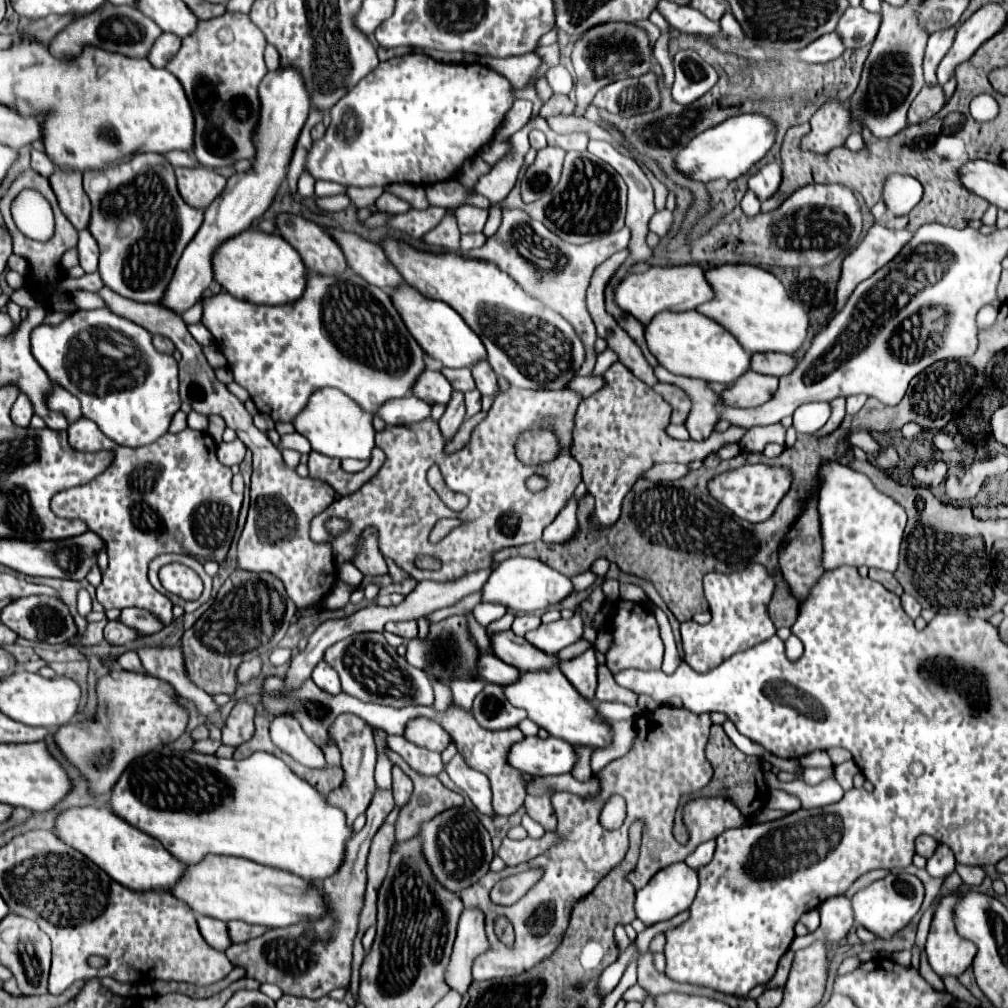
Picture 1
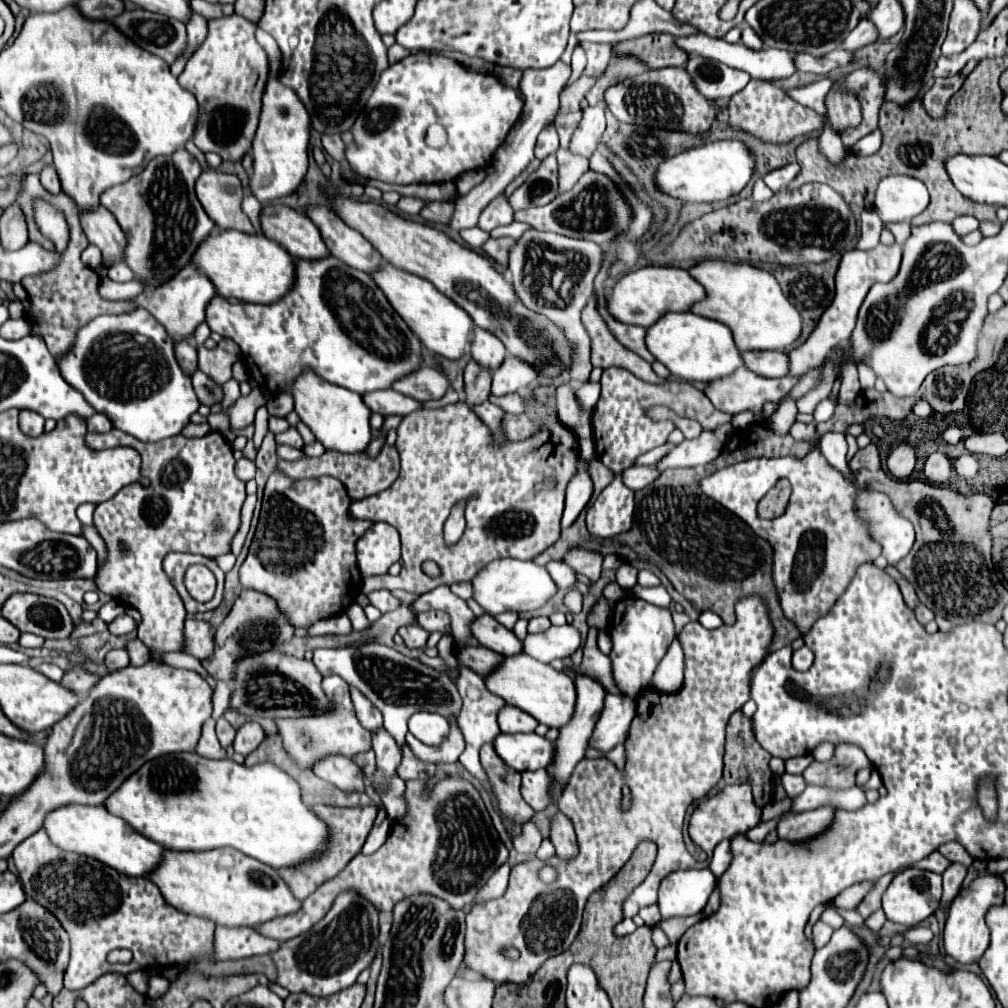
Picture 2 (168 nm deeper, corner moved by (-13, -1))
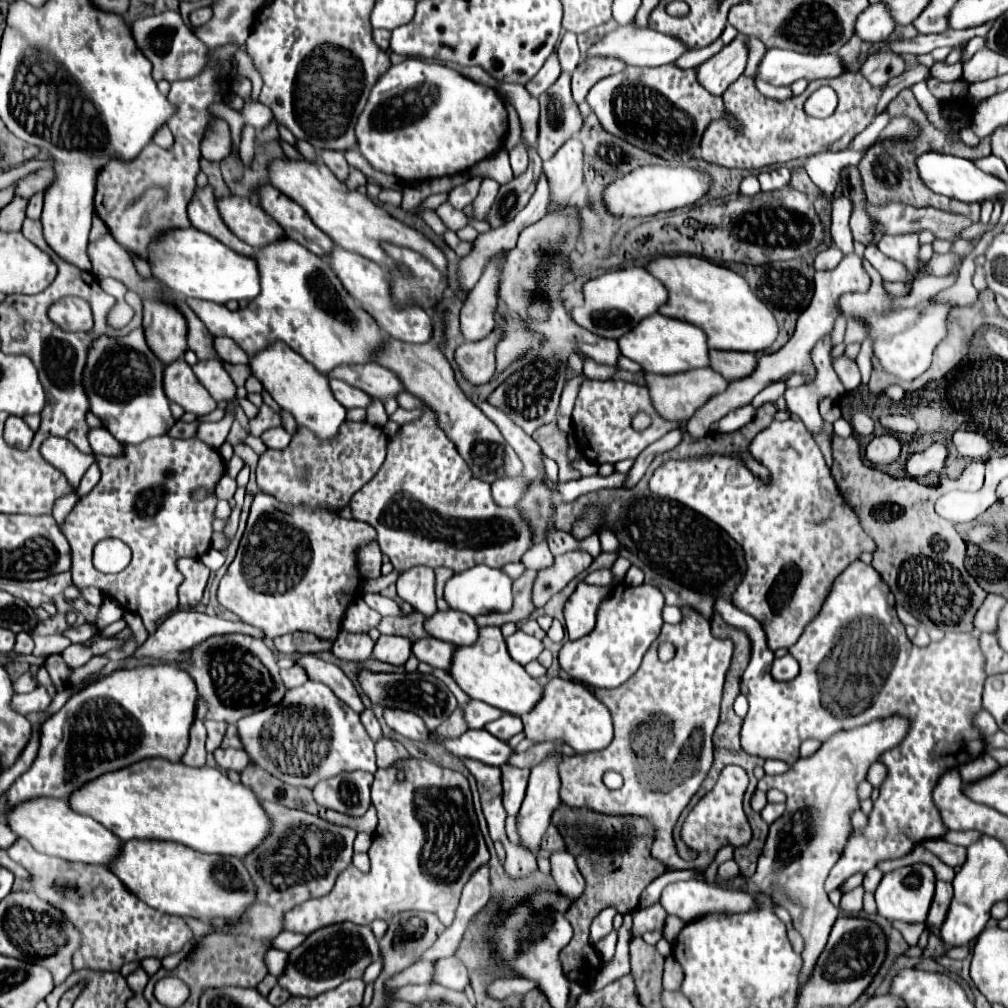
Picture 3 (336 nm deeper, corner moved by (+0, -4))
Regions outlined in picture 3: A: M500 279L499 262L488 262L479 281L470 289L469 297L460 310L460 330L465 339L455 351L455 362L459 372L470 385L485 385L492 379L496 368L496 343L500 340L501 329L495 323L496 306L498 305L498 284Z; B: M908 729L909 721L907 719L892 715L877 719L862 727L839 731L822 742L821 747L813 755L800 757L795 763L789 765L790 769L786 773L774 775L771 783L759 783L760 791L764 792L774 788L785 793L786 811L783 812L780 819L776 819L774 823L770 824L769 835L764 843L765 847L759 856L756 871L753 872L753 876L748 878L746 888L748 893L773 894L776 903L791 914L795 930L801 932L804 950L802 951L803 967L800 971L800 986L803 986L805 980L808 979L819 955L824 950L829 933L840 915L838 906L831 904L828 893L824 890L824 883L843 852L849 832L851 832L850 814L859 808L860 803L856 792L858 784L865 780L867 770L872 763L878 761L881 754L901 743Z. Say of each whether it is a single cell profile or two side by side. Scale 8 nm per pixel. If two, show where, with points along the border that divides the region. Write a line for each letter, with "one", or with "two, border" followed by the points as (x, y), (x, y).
A: two, border (497, 328), (482, 339), (466, 342)
B: one

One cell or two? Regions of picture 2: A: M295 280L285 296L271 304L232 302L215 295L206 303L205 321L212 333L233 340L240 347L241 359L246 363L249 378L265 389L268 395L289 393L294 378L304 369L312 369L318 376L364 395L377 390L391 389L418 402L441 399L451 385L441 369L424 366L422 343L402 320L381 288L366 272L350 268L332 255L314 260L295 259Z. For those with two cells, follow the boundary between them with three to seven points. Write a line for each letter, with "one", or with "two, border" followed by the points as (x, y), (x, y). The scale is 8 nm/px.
A: two, border (423, 365), (399, 377), (390, 386), (391, 388)

